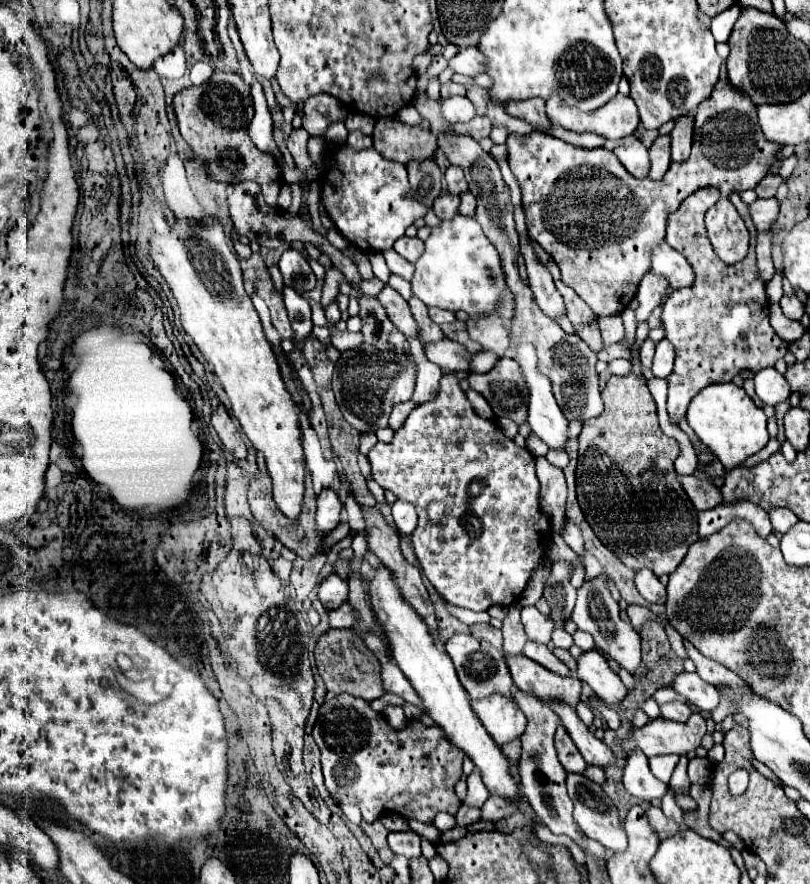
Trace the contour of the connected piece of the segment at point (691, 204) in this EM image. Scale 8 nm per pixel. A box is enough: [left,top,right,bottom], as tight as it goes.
[662,187,788,427]

